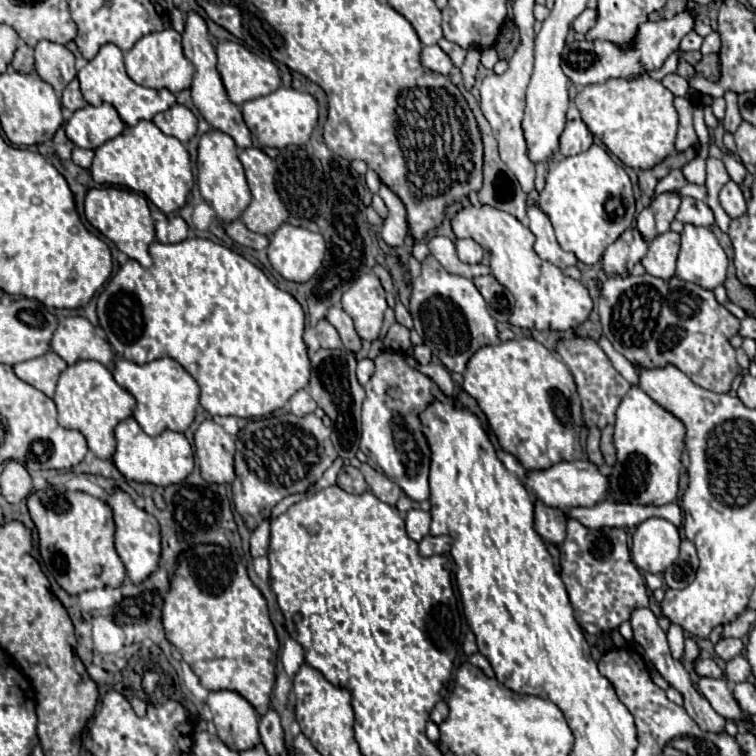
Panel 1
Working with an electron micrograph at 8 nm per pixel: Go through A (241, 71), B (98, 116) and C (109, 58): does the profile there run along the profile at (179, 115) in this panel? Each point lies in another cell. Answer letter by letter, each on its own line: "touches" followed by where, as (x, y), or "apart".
A: apart
B: apart
C: touches (163, 111)

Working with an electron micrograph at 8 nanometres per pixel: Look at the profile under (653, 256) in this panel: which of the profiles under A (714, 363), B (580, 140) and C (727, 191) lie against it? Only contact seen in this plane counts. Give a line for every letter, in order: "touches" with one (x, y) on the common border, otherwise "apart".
A: touches (659, 277)
B: apart
C: apart

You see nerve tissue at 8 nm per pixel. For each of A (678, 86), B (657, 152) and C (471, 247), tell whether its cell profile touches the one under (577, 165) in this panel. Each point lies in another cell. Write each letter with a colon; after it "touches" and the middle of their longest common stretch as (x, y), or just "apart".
A: apart
B: touches (610, 152)
C: apart

